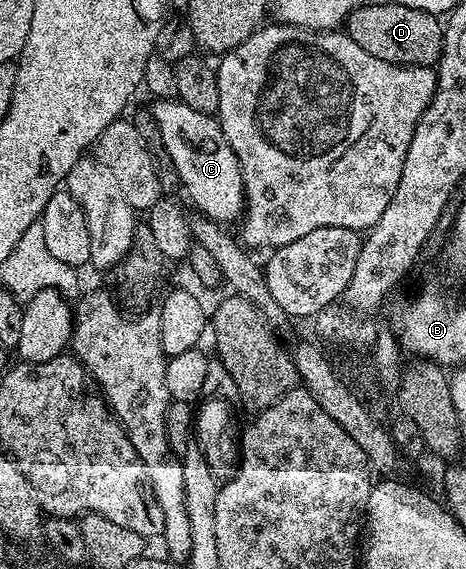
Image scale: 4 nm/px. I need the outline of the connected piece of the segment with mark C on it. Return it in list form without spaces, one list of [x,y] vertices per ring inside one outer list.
[[[179,98],[158,99],[151,104],[151,113],[171,160],[177,169],[181,184],[187,189],[192,203],[203,218],[213,221],[239,220],[244,214],[244,182],[242,169],[234,149],[226,141],[219,118],[198,113]]]

